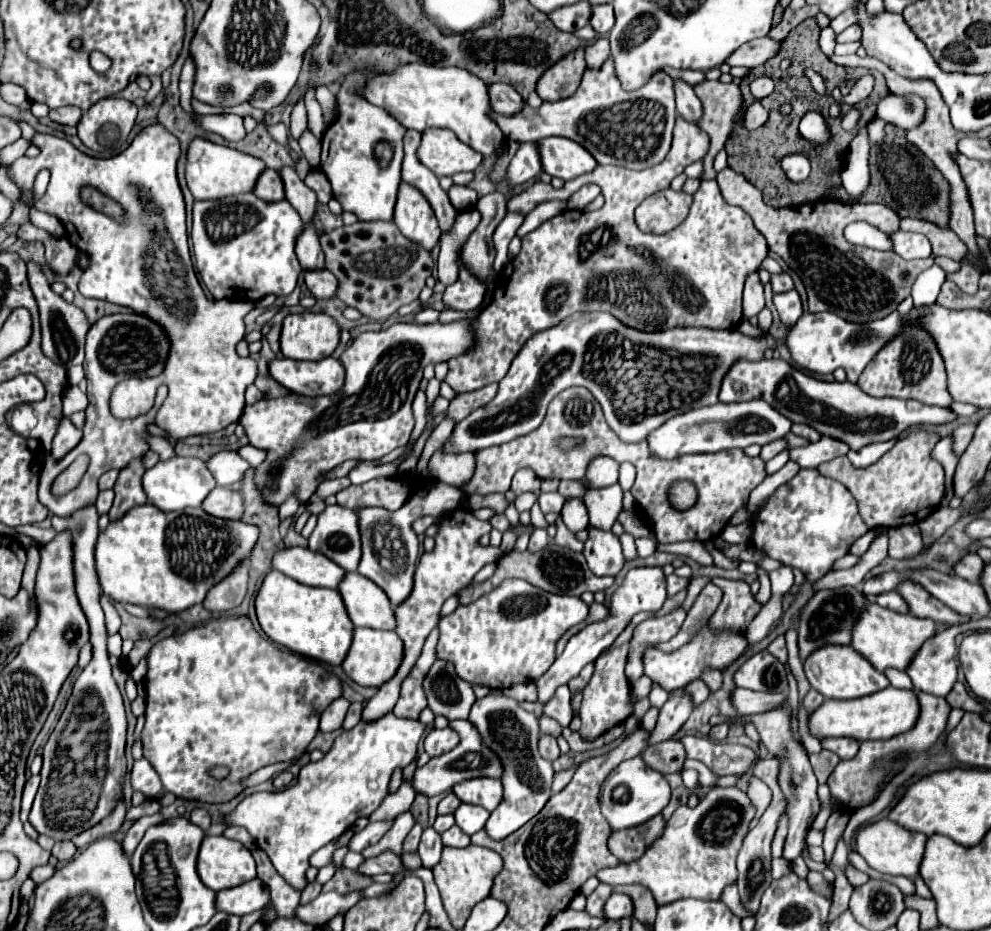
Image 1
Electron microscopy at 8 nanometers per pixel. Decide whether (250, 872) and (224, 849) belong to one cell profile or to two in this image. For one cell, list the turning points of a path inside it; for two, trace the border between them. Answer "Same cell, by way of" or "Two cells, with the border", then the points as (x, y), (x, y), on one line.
Same cell, by way of (247, 872)

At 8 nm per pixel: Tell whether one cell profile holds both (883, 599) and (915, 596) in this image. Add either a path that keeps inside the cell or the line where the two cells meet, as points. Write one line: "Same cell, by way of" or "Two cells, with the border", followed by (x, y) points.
Two cells, with the border (897, 590), (902, 595), (902, 598), (906, 599), (906, 602), (910, 607), (910, 613)

